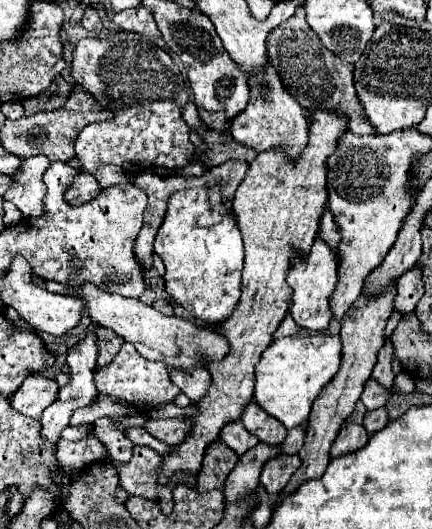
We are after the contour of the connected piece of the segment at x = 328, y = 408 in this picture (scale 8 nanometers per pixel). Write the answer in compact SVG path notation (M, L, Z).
M394 280L394 284L390 284L390 292L382 292L382 296L374 296L374 300L366 300L366 296L358 296L358 300L352 304L352 308L340 320L340 324L342 324L340 336L342 336L342 344L344 344L344 348L342 348L342 366L312 406L312 412L310 412L310 418L308 418L306 442L304 442L300 454L298 454L300 460L302 460L302 466L294 472L288 486L282 490L280 500L288 492L294 492L304 480L320 478L324 474L324 470L330 462L330 446L334 442L334 436L338 434L344 420L352 414L356 400L362 394L364 382L370 378L372 368L376 364L378 348L384 344L384 328L386 328L386 322L388 322L388 318L394 310L394 290L396 290L396 280Z

